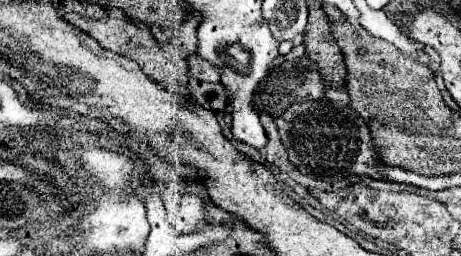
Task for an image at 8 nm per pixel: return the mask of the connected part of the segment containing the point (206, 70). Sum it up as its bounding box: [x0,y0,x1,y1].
[187,55,221,82]

